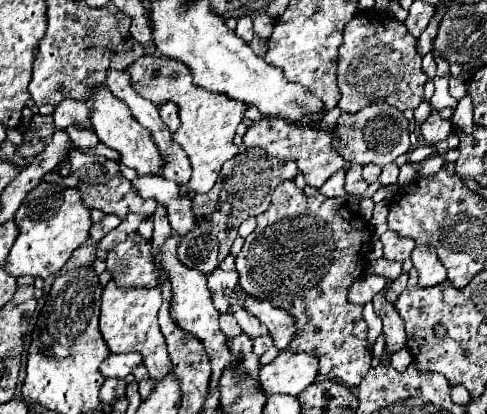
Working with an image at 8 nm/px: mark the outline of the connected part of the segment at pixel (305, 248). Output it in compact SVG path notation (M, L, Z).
M282 182L272 194L272 202L266 212L256 216L256 230L246 238L240 254L236 256L238 284L254 294L266 298L274 306L288 310L296 324L296 334L286 350L314 354L318 358L318 374L330 376L330 380L356 388L372 362L372 350L366 340L366 322L362 320L362 306L350 304L346 290L356 278L360 278L368 266L368 252L372 242L370 224L348 208L346 198L326 198L316 194L308 198L294 182Z

